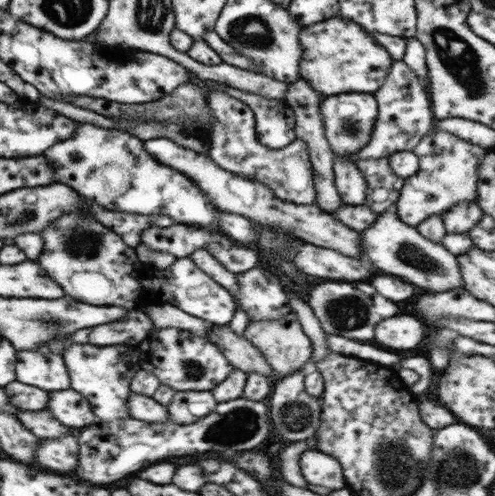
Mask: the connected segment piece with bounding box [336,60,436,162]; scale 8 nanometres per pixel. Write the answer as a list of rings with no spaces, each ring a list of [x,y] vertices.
[[[403,60],[393,61],[384,84],[373,95],[377,102],[378,116],[367,143],[358,152],[336,158],[355,162],[358,159],[380,159],[395,152],[413,151],[421,138],[430,133],[435,125],[430,94]]]

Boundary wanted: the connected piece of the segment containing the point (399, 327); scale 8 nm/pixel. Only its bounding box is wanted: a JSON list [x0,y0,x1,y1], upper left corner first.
[374,316,424,350]

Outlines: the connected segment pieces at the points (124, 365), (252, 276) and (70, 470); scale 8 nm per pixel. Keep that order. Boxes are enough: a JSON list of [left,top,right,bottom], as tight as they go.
[[62,344,141,423],[235,267,292,320],[36,434,79,474]]

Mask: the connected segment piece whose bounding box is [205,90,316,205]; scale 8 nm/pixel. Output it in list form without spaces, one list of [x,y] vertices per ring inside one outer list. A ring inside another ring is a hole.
[[[206,90],[206,104],[215,118],[210,128],[210,151],[208,155],[215,164],[227,172],[255,180],[270,188],[276,198],[309,205],[316,202],[316,185],[307,144],[294,139],[280,150],[272,150],[260,144],[255,131],[255,116],[252,109],[242,101],[232,98],[224,91]]]

